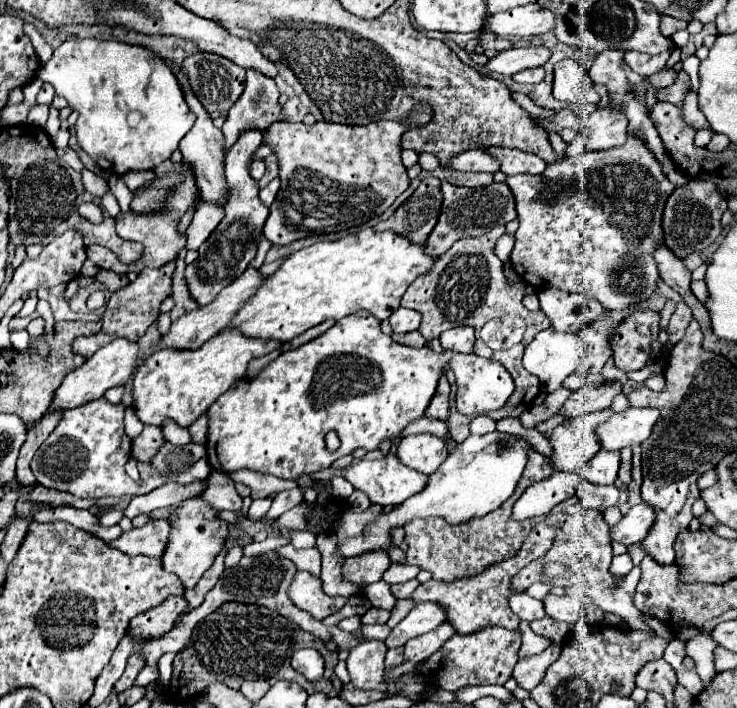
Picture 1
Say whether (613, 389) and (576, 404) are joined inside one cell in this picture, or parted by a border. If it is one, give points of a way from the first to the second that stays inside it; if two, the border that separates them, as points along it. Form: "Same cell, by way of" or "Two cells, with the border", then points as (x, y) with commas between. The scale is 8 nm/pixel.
Same cell, by way of (586, 407)

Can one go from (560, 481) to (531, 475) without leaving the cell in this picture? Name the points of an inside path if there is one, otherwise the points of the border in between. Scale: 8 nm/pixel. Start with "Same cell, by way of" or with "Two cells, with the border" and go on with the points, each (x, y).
Two cells, with the border (543, 517), (518, 520), (513, 519), (511, 513), (513, 512), (514, 504), (517, 503), (520, 496), (532, 484), (551, 476), (553, 471)

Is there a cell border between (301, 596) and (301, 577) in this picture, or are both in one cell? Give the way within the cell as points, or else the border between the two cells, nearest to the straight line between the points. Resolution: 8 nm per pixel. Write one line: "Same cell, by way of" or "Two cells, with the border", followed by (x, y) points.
Same cell, by way of (300, 587)

